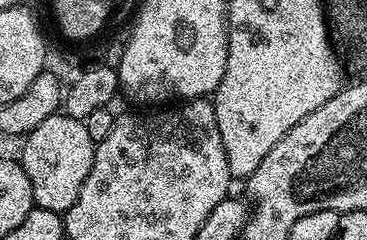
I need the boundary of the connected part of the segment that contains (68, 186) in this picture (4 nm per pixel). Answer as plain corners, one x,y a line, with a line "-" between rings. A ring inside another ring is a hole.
66,114
45,118
25,136
23,142
21,163
33,190
34,207
60,214
67,212
69,206
77,202
77,194
81,194
81,186
85,186
89,170
93,170
97,142
89,138
89,130
83,121
74,120

